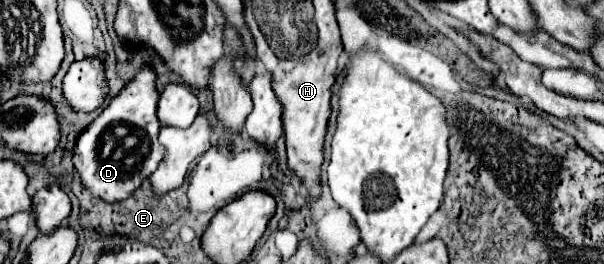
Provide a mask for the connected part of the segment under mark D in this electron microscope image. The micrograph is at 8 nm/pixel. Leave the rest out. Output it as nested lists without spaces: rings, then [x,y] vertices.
[[[146,63],[78,137],[72,161],[84,187],[88,187],[96,197],[110,203],[122,201],[156,171],[164,155],[164,149],[158,143],[158,131],[162,127],[156,115],[158,97],[156,73]]]

